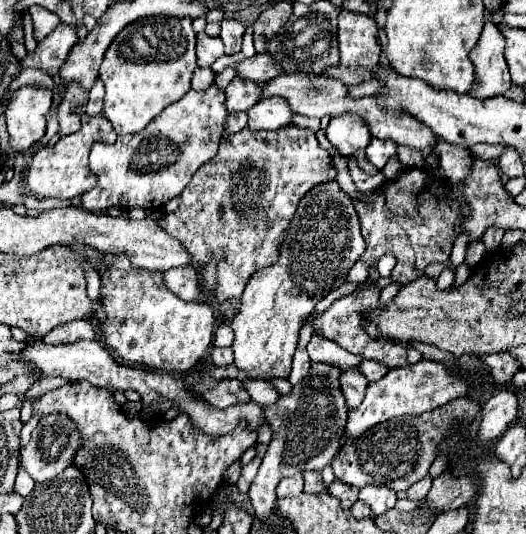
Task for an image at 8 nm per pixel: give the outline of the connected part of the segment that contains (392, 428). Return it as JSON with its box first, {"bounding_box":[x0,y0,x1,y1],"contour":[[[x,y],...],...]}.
{"bounding_box":[332,398,480,492],"contour":[[[462,398],[420,416],[402,416],[376,424],[374,428],[358,436],[354,442],[348,440],[340,448],[338,456],[334,456],[332,460],[334,476],[340,482],[356,488],[372,484],[372,486],[388,486],[394,492],[408,490],[414,482],[422,480],[428,474],[428,468],[436,458],[436,450],[444,440],[444,436],[450,432],[450,428],[456,422],[468,422],[476,418],[478,408],[480,408],[478,402]]]}

